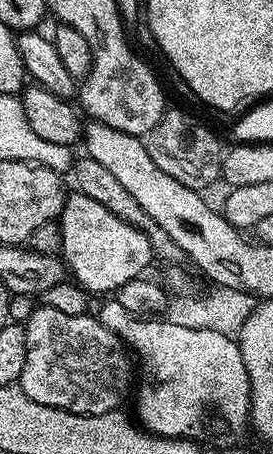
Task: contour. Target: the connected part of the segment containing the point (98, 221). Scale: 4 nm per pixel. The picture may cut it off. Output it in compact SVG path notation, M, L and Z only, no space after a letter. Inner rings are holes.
M76 193L70 194L61 210L59 222L61 224L60 258L63 260L68 274L69 271L73 274L74 281L83 290L90 291L93 295L105 295L108 291L109 294L116 293L120 287L127 285L127 281L142 278L148 272L145 270L148 269L149 262L154 262L153 247L147 236L139 228L132 227L131 224L115 217L115 213L111 213L111 209L105 209L103 205L99 205L99 201L91 201L91 197Z

